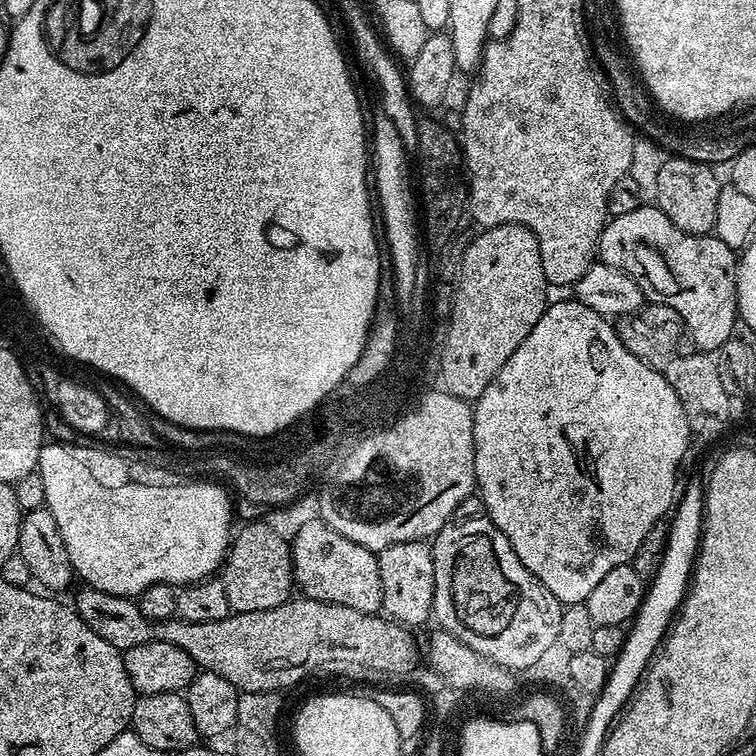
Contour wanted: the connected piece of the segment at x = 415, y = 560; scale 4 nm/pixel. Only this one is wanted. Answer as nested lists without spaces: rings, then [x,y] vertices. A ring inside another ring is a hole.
[[[423,540],[398,542],[394,546],[386,546],[386,550],[378,553],[376,561],[380,571],[380,603],[383,611],[396,623],[413,630],[419,629],[419,624],[431,621],[434,602],[434,558],[431,543]]]

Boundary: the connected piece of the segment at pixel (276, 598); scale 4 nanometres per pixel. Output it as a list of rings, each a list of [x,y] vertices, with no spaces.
[[[264,522],[245,523],[245,528],[231,537],[222,565],[226,598],[230,598],[232,612],[274,610],[274,606],[285,604],[294,592],[291,543],[283,540],[270,525],[260,523]]]

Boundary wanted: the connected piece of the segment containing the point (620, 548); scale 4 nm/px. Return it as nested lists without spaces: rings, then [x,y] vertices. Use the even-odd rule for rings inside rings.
[[[577,298],[553,299],[549,303],[542,318],[534,322],[534,330],[530,330],[530,334],[522,338],[522,346],[518,346],[518,350],[514,350],[514,354],[506,358],[506,366],[502,366],[502,370],[494,374],[494,382],[490,382],[490,386],[486,386],[486,390],[482,390],[480,397],[474,401],[472,417],[474,466],[479,499],[484,501],[484,508],[494,526],[498,526],[498,530],[506,534],[510,546],[514,546],[514,554],[518,554],[522,566],[526,566],[526,570],[530,570],[530,574],[534,574],[534,578],[538,578],[538,582],[542,582],[542,586],[546,586],[546,590],[550,590],[550,594],[554,594],[561,605],[582,604],[590,590],[598,586],[600,579],[609,570],[629,563],[646,534],[669,515],[677,499],[676,471],[688,452],[690,439],[682,402],[661,372],[656,371],[651,364],[634,358],[634,354],[630,354],[630,350],[622,346],[611,319],[600,316]]]

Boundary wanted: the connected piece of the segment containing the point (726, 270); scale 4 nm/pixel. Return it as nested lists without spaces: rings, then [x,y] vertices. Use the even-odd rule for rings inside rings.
[[[641,206],[631,214],[609,219],[600,235],[598,256],[603,263],[632,278],[651,303],[673,307],[699,351],[715,353],[727,340],[733,339],[732,331],[738,327],[738,256],[716,235],[686,234],[675,228],[660,208]]]

